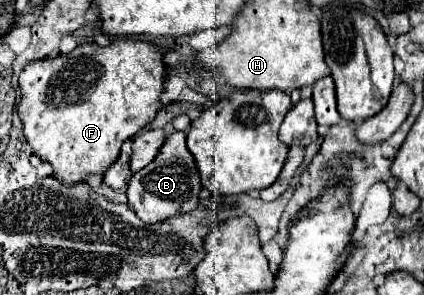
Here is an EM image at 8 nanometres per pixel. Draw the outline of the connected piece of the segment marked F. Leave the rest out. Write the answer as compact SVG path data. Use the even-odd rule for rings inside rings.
M115 39L109 47L85 43L77 45L69 55L29 63L19 75L21 103L17 107L25 139L39 159L51 163L53 177L63 185L67 183L67 187L83 183L89 175L103 175L117 161L123 141L155 119L161 109L159 95L163 93L163 81L163 55L155 45L135 39Z

